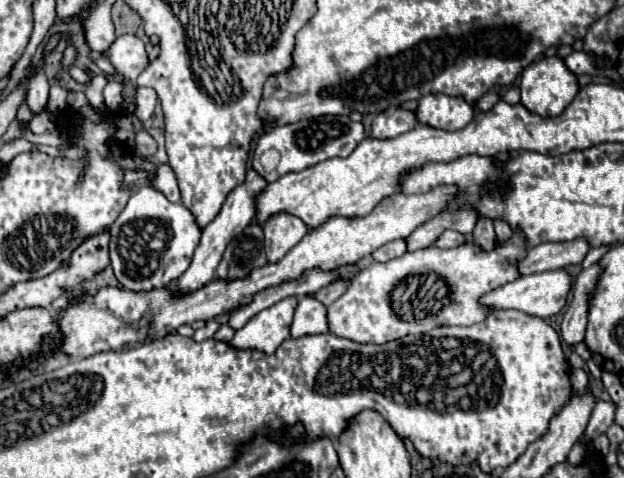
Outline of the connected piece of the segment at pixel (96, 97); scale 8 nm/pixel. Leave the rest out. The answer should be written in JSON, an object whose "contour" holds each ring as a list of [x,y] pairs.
{"contour":[[[100,74],[94,77],[86,91],[86,97],[93,108],[99,108],[103,104],[103,89],[107,85],[106,75]]]}

